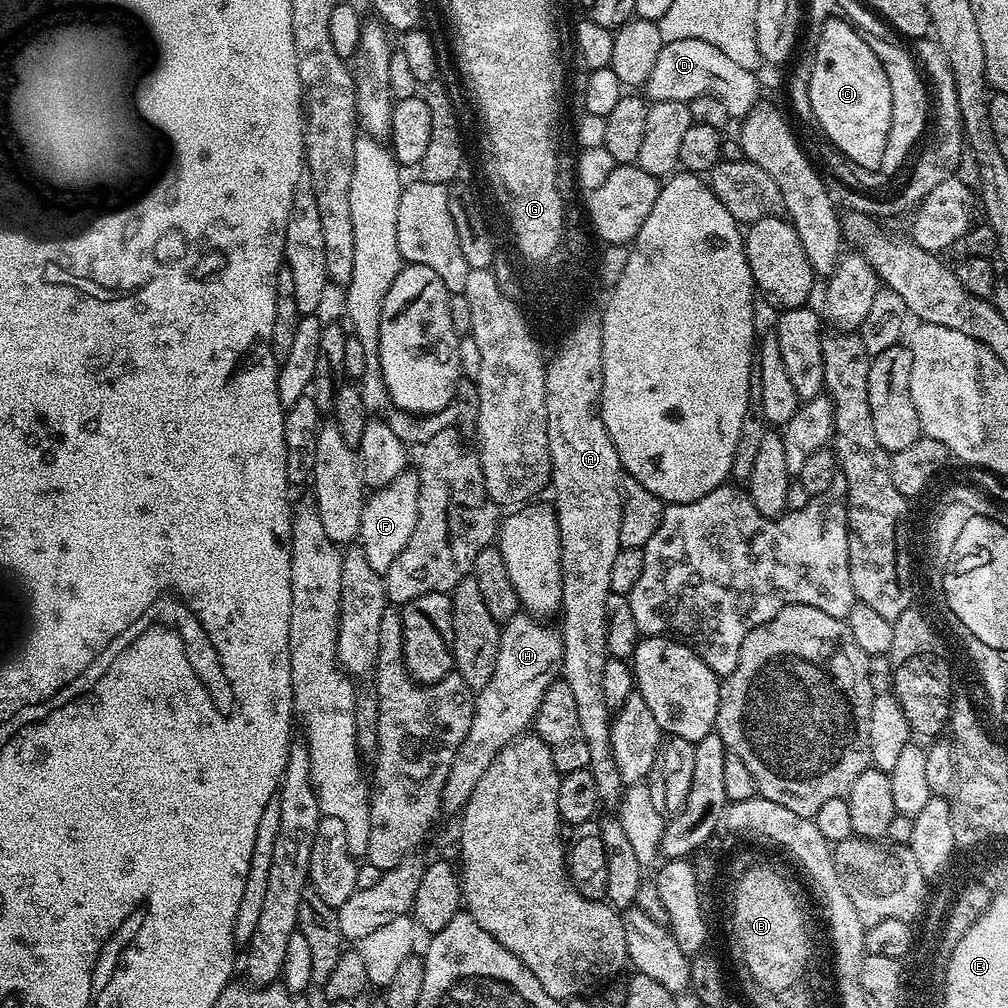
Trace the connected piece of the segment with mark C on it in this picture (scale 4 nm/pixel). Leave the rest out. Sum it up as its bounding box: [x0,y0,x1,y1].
[809,24,890,169]

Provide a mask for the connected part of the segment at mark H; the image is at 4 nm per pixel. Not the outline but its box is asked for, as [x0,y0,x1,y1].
[441,614,564,813]

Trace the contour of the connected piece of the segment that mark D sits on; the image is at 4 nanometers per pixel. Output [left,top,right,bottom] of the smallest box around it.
[642,38,761,118]

